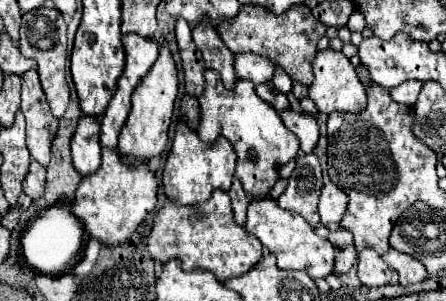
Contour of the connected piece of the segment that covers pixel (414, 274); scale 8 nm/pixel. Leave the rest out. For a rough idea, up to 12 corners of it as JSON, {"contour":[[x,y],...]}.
{"contour":[[389,249],[385,263],[399,273],[401,285],[421,283],[429,275],[421,261]]}

